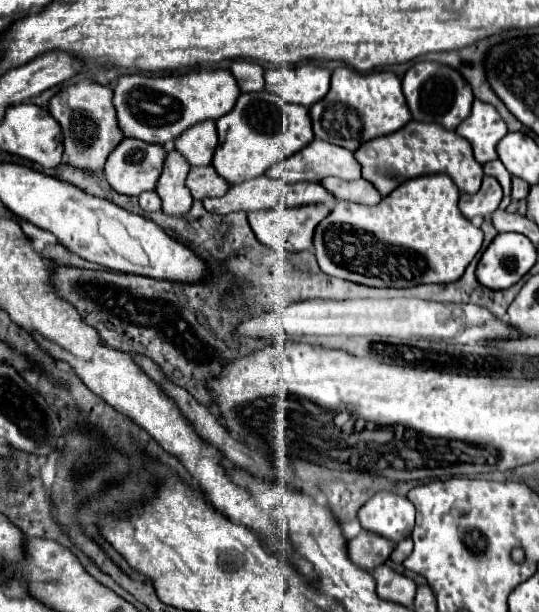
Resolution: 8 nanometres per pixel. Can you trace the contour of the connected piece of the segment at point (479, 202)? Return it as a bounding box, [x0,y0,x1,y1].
[459,177,501,219]

